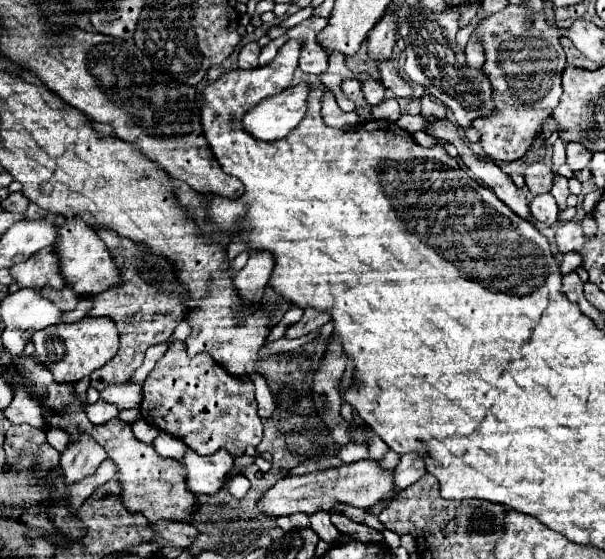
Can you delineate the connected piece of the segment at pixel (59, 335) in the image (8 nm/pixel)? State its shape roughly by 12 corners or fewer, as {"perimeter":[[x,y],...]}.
{"perimeter":[[108,317],[34,333],[34,359],[76,383],[118,351]]}

